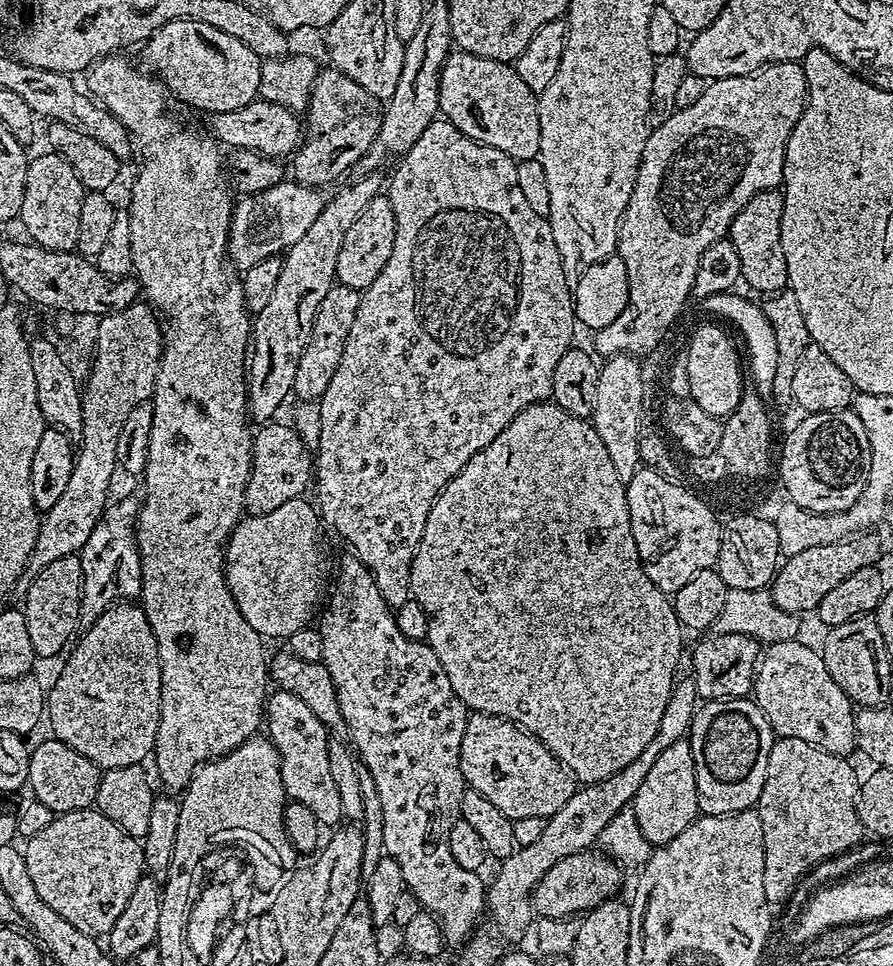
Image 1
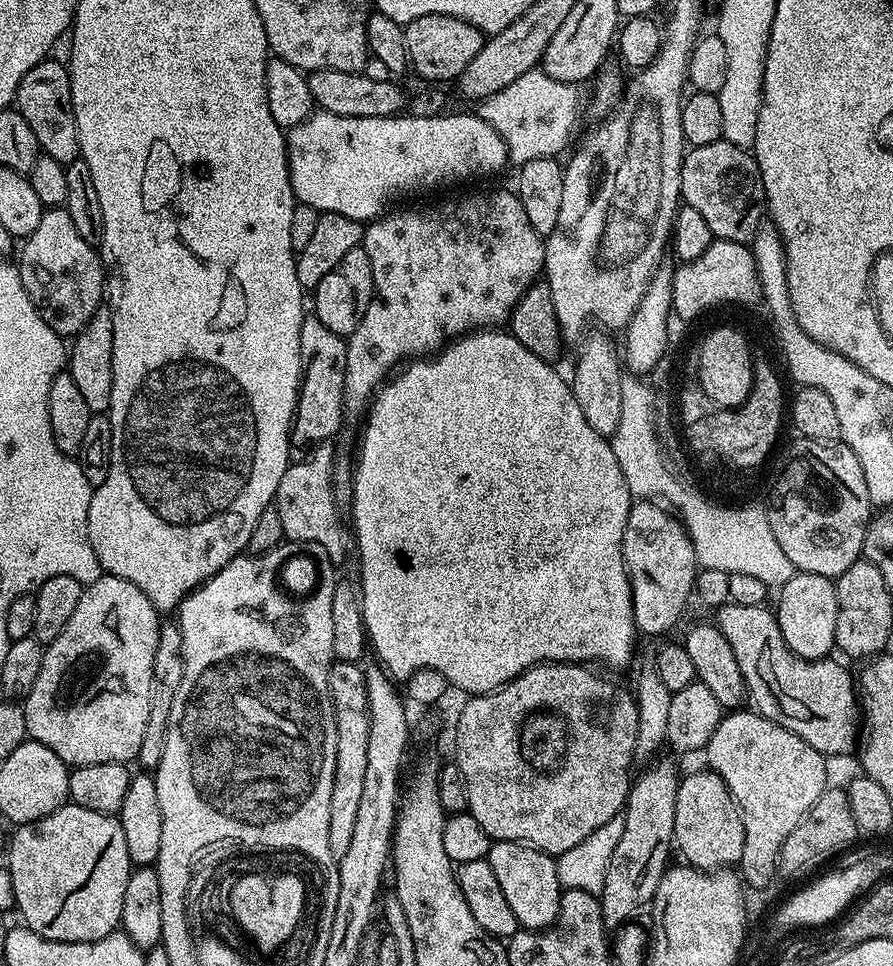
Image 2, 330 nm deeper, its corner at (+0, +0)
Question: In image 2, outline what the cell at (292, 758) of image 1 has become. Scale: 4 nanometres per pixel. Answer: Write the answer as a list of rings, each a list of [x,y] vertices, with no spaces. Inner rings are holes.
[[[336,660],[328,672],[328,693],[334,706],[334,722],[336,723],[336,773],[334,774],[334,790],[330,790],[330,854],[333,861],[339,862],[342,854],[350,847],[354,835],[358,809],[362,799],[363,784],[366,779],[367,746],[370,743],[370,706],[366,698],[366,678],[364,668],[360,664],[351,664]]]

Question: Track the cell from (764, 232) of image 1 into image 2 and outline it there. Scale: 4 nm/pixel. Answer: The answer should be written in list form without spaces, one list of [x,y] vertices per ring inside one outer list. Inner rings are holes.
[[[723,138],[706,146],[689,147],[680,167],[680,195],[710,226],[713,237],[751,245],[766,216],[764,183],[755,155]]]

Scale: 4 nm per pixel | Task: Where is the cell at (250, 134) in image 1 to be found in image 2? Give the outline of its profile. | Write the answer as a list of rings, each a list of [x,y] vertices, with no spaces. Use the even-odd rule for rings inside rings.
[[[313,111],[298,126],[287,129],[288,169],[297,201],[317,213],[333,212],[361,222],[371,222],[387,213],[391,200],[412,192],[421,184],[424,188],[440,188],[443,184],[460,184],[475,176],[492,176],[509,167],[506,142],[480,116],[464,112],[418,117],[411,114],[346,118],[342,114]]]

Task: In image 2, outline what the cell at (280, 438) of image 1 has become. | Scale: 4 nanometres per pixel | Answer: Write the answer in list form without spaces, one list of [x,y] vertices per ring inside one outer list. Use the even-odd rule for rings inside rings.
[[[328,442],[315,445],[305,455],[309,455],[305,460],[300,460],[297,464],[296,461],[289,463],[287,470],[282,474],[282,482],[278,482],[274,507],[278,510],[280,521],[282,521],[285,541],[297,546],[307,544],[322,546],[322,550],[326,550],[326,554],[332,559],[333,565],[340,566],[340,563],[344,560],[344,555],[350,552],[350,540],[346,535],[345,521],[344,524],[340,521],[341,505],[338,503],[334,491],[334,455],[332,456],[332,446]]]

